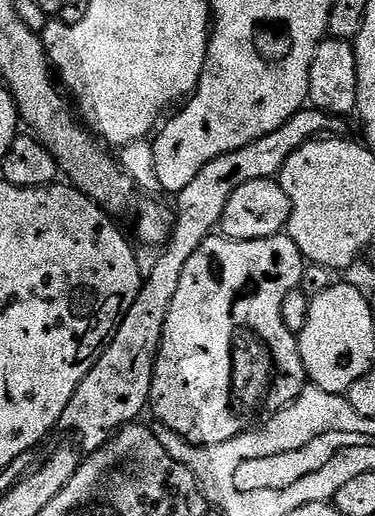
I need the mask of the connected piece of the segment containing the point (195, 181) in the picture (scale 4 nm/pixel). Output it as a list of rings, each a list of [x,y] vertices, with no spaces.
[[[305,106],[285,124],[278,126],[278,130],[238,150],[230,150],[193,171],[196,173],[189,178],[188,185],[176,196],[172,234],[168,237],[167,247],[161,251],[165,252],[153,259],[146,279],[141,283],[138,298],[134,298],[134,306],[130,306],[124,321],[113,332],[112,343],[102,358],[98,358],[94,370],[90,370],[90,374],[82,378],[78,390],[74,390],[74,398],[70,398],[70,406],[66,406],[60,419],[59,427],[76,432],[80,439],[79,447],[85,453],[97,452],[109,444],[121,428],[139,421],[143,417],[140,415],[149,407],[156,355],[160,353],[160,339],[164,333],[166,314],[170,314],[170,302],[174,302],[174,294],[178,290],[178,278],[182,278],[182,270],[186,270],[190,254],[194,254],[194,250],[198,250],[198,246],[202,246],[202,242],[206,242],[206,238],[220,228],[230,194],[234,194],[238,186],[246,186],[246,182],[279,177],[286,158],[290,158],[294,150],[310,140],[343,133],[340,131],[344,124],[341,117],[329,116],[319,108]]]

